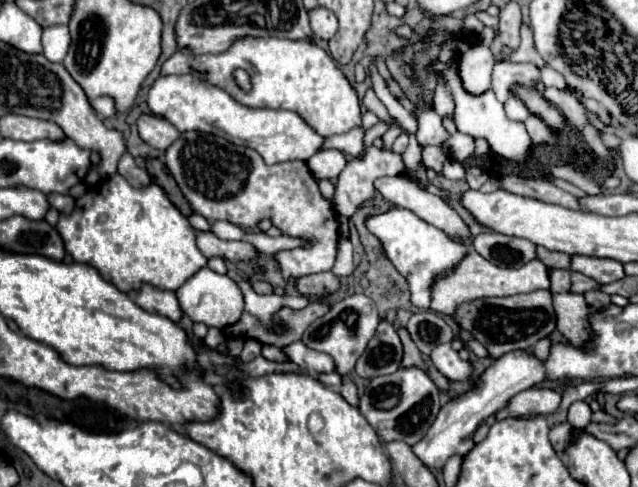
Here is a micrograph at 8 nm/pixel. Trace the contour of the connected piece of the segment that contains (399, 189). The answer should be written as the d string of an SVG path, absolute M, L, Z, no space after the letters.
M400 174L396 178L378 178L376 188L392 204L414 212L416 216L420 216L428 224L440 228L448 236L452 236L452 238L468 236L468 228L462 222L462 218L440 196L424 192L408 176Z

